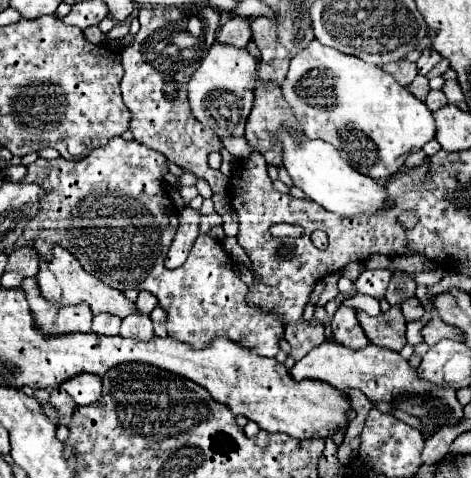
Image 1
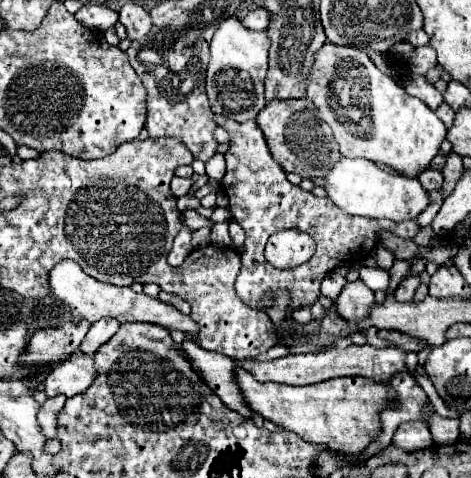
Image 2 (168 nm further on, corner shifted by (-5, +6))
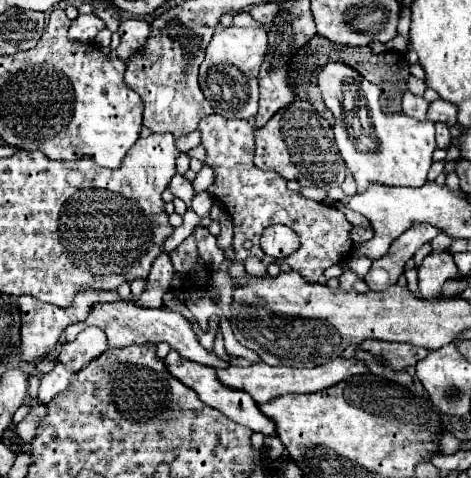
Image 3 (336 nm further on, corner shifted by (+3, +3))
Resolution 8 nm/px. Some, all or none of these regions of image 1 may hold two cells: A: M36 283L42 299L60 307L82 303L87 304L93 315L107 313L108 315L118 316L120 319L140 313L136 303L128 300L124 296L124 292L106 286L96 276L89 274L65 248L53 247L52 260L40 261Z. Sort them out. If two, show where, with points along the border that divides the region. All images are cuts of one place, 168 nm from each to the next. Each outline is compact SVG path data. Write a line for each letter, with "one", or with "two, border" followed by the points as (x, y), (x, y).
A: one

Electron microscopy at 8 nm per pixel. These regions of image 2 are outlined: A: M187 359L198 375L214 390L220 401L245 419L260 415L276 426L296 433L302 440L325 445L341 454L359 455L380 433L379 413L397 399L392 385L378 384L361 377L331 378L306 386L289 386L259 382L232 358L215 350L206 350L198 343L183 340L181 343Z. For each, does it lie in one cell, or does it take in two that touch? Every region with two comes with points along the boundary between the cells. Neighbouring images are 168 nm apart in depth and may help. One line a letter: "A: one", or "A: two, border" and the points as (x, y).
A: two, border (236, 363), (233, 370), (236, 386), (245, 404), (254, 413)

